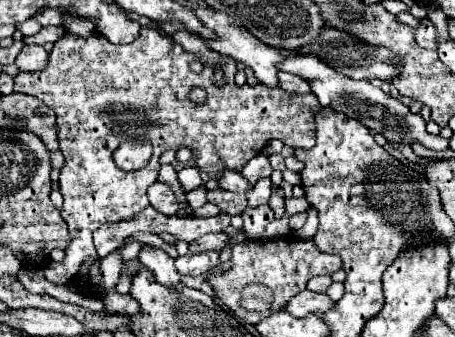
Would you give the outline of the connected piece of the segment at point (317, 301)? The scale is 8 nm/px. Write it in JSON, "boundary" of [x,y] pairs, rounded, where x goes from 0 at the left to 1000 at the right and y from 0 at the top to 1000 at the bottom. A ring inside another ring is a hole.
{"boundary":[[[664,861],[664,872],[651,872],[646,884],[637,884],[637,896],[629,896],[624,920],[651,944],[668,944],[673,932],[716,926],[716,920],[725,920],[725,908],[734,908],[734,896],[725,896],[725,884],[716,872]]]}

